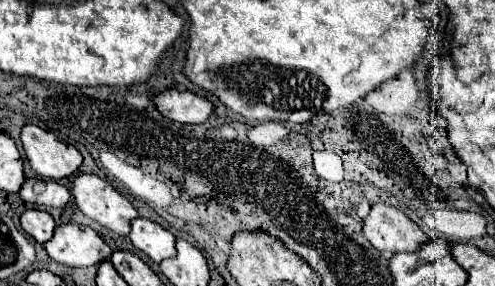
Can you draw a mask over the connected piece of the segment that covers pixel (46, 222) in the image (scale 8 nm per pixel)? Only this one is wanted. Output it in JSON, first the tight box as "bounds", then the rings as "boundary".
{"bounds":[21,209,55,243],"boundary":[[[29,209],[21,215],[21,227],[23,231],[33,237],[39,243],[45,243],[47,239],[51,239],[53,229],[55,229],[55,221],[47,211],[39,211],[39,209]]]}

